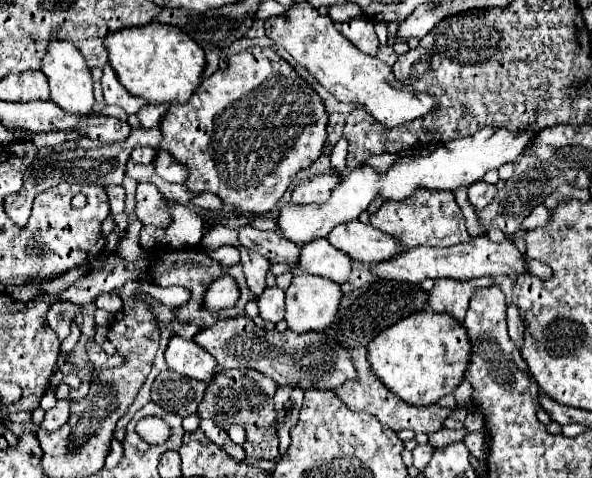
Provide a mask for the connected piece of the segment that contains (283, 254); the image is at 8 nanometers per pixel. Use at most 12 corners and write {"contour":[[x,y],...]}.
{"contour":[[240,225],[238,239],[272,263],[296,267],[298,247],[278,231]]}

